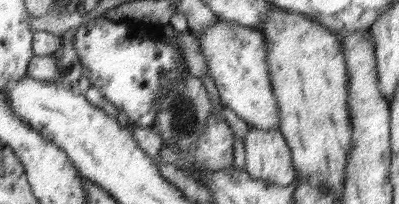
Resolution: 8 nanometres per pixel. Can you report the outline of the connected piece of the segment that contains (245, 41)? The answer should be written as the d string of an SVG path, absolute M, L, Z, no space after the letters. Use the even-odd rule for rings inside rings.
M217 17L212 28L206 29L204 34L195 38L198 40L200 53L206 59L208 75L214 79L222 105L234 111L251 127L258 129L279 127L281 119L266 63L264 36L258 30Z

